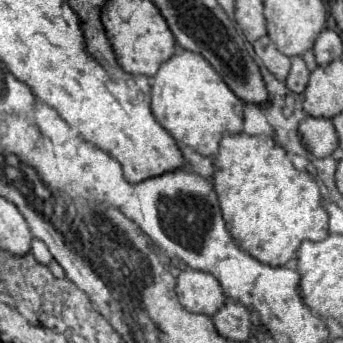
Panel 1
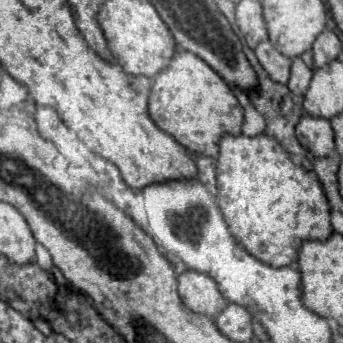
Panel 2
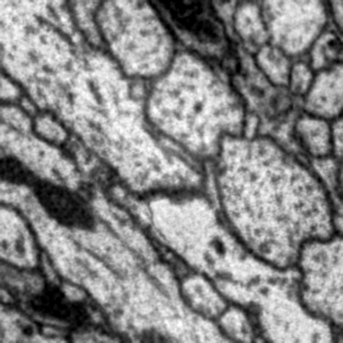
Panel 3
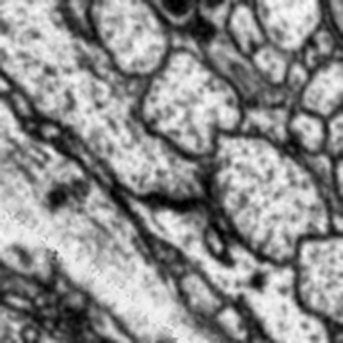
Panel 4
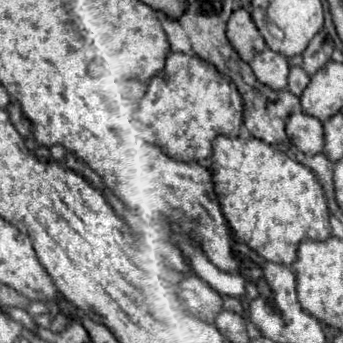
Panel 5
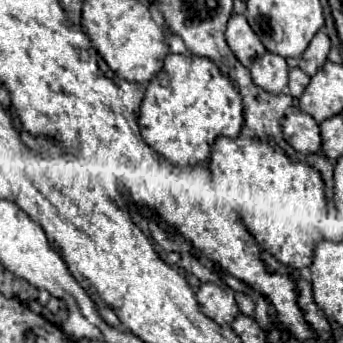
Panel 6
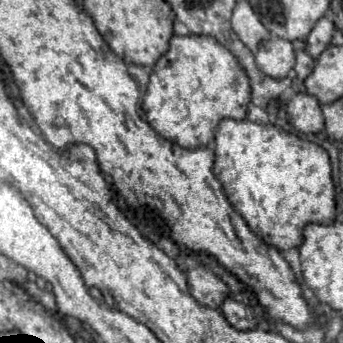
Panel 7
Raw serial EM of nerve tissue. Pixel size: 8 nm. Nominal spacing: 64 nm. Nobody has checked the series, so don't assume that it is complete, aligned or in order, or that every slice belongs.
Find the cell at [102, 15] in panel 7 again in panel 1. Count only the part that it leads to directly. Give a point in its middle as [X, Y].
[142, 40]

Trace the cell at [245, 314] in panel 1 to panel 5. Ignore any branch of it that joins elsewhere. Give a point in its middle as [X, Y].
[232, 326]

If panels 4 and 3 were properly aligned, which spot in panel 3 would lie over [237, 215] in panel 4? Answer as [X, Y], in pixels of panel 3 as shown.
[242, 219]

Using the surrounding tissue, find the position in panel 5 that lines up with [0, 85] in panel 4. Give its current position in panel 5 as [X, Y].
[3, 102]

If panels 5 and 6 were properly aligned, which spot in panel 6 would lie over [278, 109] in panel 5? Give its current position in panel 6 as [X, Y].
[276, 109]

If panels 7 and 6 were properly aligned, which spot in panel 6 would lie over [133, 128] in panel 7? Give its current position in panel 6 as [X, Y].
[129, 147]

